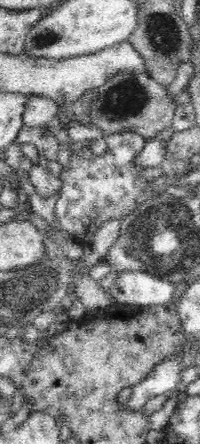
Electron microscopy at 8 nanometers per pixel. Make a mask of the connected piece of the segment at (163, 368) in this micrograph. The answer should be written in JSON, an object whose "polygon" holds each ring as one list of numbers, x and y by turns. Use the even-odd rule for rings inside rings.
{"polygon":[[181,357,159,363,155,371,147,375,147,379,143,379,141,383,132,387,129,399,124,405,120,404,120,407,124,407,127,411,142,411,151,397,175,390,175,386,181,381,182,372]]}

